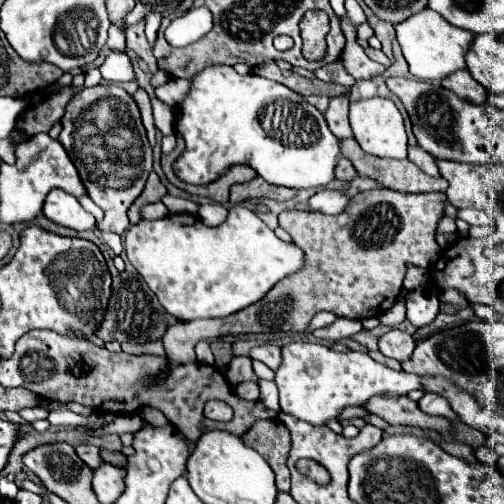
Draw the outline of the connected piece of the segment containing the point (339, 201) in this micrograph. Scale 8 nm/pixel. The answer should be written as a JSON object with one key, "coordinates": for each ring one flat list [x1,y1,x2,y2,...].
{"coordinates":[[322,189,308,199,308,205,312,211,322,211,330,215,340,213,340,209,344,209,346,203,348,203,348,197,342,191,328,191,328,189]]}

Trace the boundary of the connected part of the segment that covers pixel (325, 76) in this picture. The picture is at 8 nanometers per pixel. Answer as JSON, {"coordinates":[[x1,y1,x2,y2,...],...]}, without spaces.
{"coordinates":[[340,61,330,63,330,65,322,65,320,69,314,71,314,75,316,75,318,79,322,79,322,81,340,83,340,85,344,85,344,87,352,87,352,85,356,83,354,77,350,77,350,75,344,71,344,67,342,67]]}

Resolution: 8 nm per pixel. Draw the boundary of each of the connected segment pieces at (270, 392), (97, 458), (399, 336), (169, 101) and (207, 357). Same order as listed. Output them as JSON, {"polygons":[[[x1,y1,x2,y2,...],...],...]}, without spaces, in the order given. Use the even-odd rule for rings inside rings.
{"polygons":[[[258,379,258,387,260,387,260,401,262,401,268,409,274,409,276,413,282,413,282,411,280,411,280,405,278,405,278,389,276,389,274,381]],[[78,445,76,447,76,453,78,453,78,457,86,463,86,465,90,465,92,469,98,469,104,461,102,461,102,455,100,455,100,449,98,447,94,447,94,445]],[[390,329,388,333,384,333,380,339,378,339,378,349,386,355,386,357,392,357,392,359,398,359,400,363,410,359,412,351,414,351,414,339,406,333,406,331,400,331,400,329]],[[172,77,166,85,156,89,156,97,160,101,164,101,166,105,170,105,170,107,178,107,188,97,190,89,192,89,192,81,190,79,174,79]],[[200,341,200,343,196,345,196,357,198,357,198,361,202,361,202,363,214,363,214,357,212,357,212,351,210,351,208,341]]]}

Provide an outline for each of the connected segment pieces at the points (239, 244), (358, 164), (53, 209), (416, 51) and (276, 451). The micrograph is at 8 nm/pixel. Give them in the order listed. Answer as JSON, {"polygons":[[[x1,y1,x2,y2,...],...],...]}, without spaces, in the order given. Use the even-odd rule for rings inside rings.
{"polygons":[[[234,205,230,219,218,227,204,225,196,215,166,215,162,219,142,221,126,233,126,257,144,277,148,287,160,299,164,309,176,315,180,321,192,321,202,317,228,317,248,305,260,301,280,279,292,275,304,265,304,251,288,241,276,237,276,233,250,209]],[[342,139,340,151,346,159,352,161,354,169,374,179,386,189,402,191,402,193,430,193,430,191,446,191,448,181,444,177,430,177,422,173,410,159,380,159,368,153,362,153,362,147,356,139]],[[52,189,44,201,44,215,68,229,88,231,96,227,96,219,78,203,76,197,68,195,62,189]],[[426,9,398,23,396,35,402,47,402,53,410,65,410,73,426,81,442,81,450,77,452,73,466,69,466,51,470,49,470,43,474,41,474,35,470,31,450,25,442,15,434,13,432,9]],[[278,419,256,421,252,429,242,437,242,441,258,451,266,463,276,473,276,487,284,493,290,491,290,471,286,467,288,451,290,451,290,433,286,425]]]}

